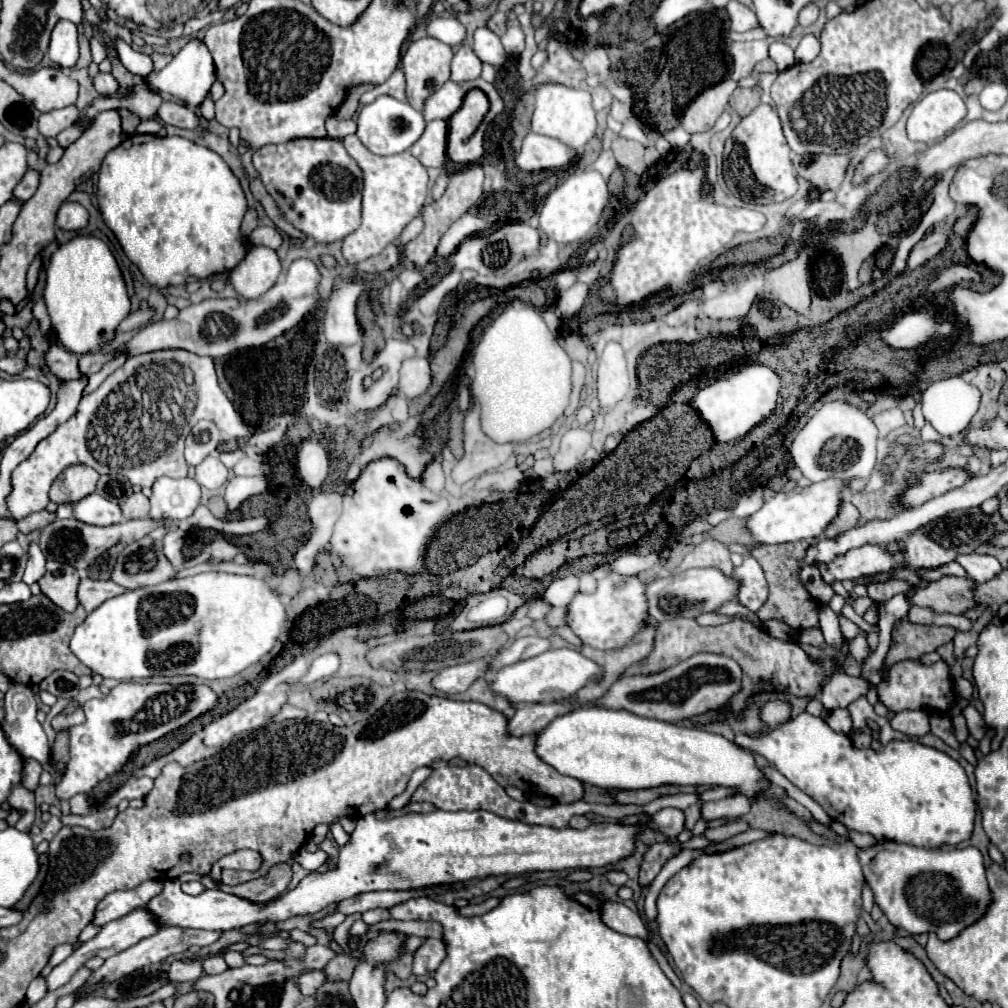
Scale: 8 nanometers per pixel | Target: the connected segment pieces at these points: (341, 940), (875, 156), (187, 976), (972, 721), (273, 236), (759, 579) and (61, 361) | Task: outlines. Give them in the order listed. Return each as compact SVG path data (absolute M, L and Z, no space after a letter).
M356 913L346 917L346 919L336 927L333 933L333 939L345 950L348 954L351 949L348 946L349 934L347 934L355 921L361 919L361 914Z
M874 151L874 153L870 153L866 159L864 159L864 163L860 163L858 167L856 167L856 175L854 175L854 183L858 185L858 183L862 183L864 181L864 177L868 177L868 175L872 175L872 173L878 173L880 169L884 169L886 167L886 163L888 163L888 157L886 157L886 153L884 151Z
M174 959L170 963L170 971L168 971L168 977L170 981L174 983L180 983L180 981L194 981L198 979L202 973L202 963L198 961L192 961L192 959Z
M970 703L970 705L964 709L964 715L968 715L968 729L970 729L970 735L980 741L980 739L984 737L984 733L986 733L986 725L984 725L980 713L978 713L978 711L974 709L974 705Z
M256 227L256 231L252 231L252 245L264 245L270 249L278 249L282 243L280 233L274 227Z
M744 557L740 567L734 567L732 577L738 581L738 601L750 609L758 611L768 599L768 583L764 571L754 557Z
M52 345L48 349L48 355L46 355L46 365L50 367L50 371L54 375L58 375L60 379L64 381L74 381L74 379L80 379L84 377L78 369L78 357L70 351L64 351L60 349L58 345Z

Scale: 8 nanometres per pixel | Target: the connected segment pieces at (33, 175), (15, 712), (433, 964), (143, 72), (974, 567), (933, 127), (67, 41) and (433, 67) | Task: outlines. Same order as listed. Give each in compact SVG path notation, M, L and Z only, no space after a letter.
M28 169L28 171L26 171L26 175L24 175L24 179L16 185L16 189L14 189L14 195L12 195L12 197L14 197L18 203L26 203L26 201L36 193L38 183L40 183L40 173L38 173L38 171Z
M12 683L4 699L6 721L2 725L8 741L22 757L32 757L38 763L50 763L50 745L42 725L36 719L36 699L28 685Z
M424 939L424 945L414 955L414 975L434 973L446 957L446 945L440 939Z
M116 39L116 49L118 49L118 57L122 61L122 65L140 77L148 77L152 73L152 59L146 53L134 51L124 39Z
M970 553L970 555L960 555L956 557L956 561L966 569L968 577L972 581L978 581L978 583L984 583L992 577L996 577L1002 567L998 563L996 557L992 555L978 555L978 553Z
M938 89L924 95L908 117L908 139L934 143L946 137L966 117L966 105L956 91Z
M58 21L48 47L48 57L64 71L70 71L78 61L78 35L72 21Z
M422 37L412 41L402 55L402 71L406 75L406 95L414 109L422 109L424 101L450 79L452 47L434 39Z

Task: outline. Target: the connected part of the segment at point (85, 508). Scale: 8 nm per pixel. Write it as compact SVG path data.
M90 493L74 503L74 517L88 525L108 527L122 521L122 511L116 503L100 497L98 493Z

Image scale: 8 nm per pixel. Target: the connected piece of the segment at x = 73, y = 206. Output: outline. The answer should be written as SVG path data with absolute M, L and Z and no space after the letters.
M66 201L58 211L56 225L64 231L80 231L88 225L88 211L80 203Z

